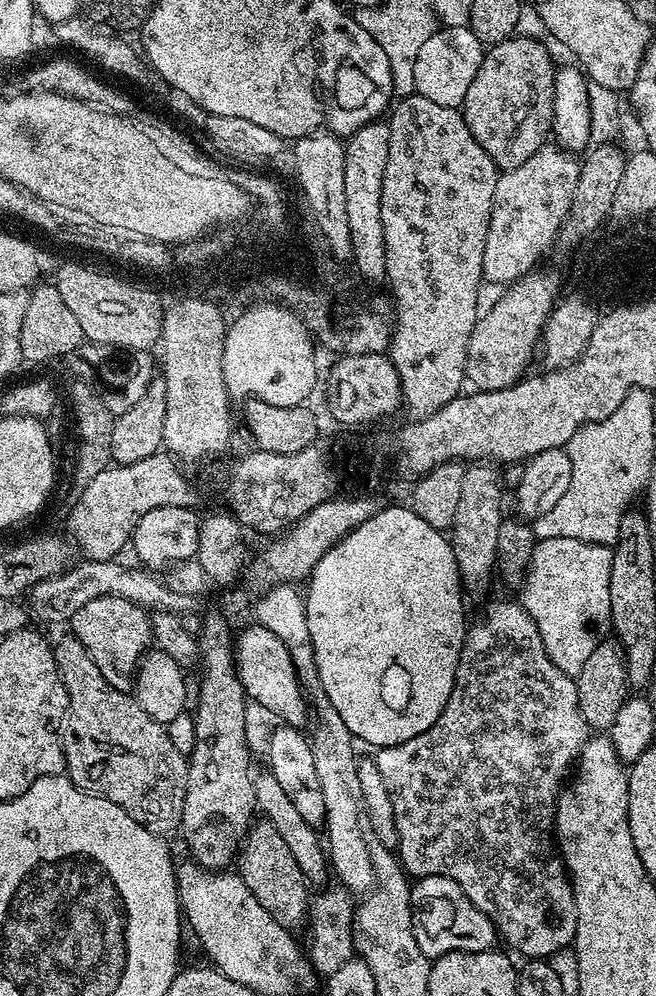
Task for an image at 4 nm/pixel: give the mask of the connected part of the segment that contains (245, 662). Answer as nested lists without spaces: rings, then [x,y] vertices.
[[[249,623],[249,628],[239,629],[234,640],[234,655],[236,657],[236,673],[244,687],[245,697],[256,704],[261,704],[272,716],[281,716],[279,719],[285,724],[293,726],[303,725],[303,720],[310,716],[310,704],[307,704],[306,693],[301,685],[300,676],[296,673],[294,662],[290,658],[290,650],[282,646],[280,639],[270,630],[266,630],[260,624]]]

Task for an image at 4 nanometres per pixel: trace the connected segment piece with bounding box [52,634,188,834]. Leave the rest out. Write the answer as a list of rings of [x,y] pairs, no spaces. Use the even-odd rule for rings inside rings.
[[[65,634],[60,641],[55,641],[52,653],[68,695],[68,715],[64,717],[62,725],[64,766],[68,779],[84,792],[106,798],[114,802],[114,806],[122,806],[122,810],[126,810],[134,822],[146,826],[146,830],[157,834],[175,833],[180,827],[182,802],[186,798],[188,762],[171,744],[167,727],[150,718],[135,695],[118,690],[106,682],[102,670],[98,670],[94,658],[90,658],[86,646],[82,646],[76,636]]]

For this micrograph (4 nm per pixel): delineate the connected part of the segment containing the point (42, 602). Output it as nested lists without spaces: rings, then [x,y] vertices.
[[[81,559],[73,563],[72,567],[58,576],[52,576],[49,580],[43,580],[34,585],[30,590],[32,604],[30,612],[33,617],[40,620],[49,620],[56,624],[59,620],[71,621],[72,615],[99,596],[117,596],[126,598],[130,602],[139,604],[145,610],[159,610],[162,612],[174,612],[185,614],[192,612],[198,604],[197,597],[190,594],[178,594],[168,588],[163,579],[158,580],[151,571],[143,567],[131,568],[128,564],[120,564],[116,560],[89,560]]]

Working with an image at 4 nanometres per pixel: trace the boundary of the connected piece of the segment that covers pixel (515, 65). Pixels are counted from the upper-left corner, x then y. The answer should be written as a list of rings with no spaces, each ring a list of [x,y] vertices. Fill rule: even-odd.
[[[513,34],[485,51],[478,70],[471,73],[462,111],[470,134],[490,154],[497,169],[522,166],[544,147],[552,130],[552,103],[556,68],[548,48],[540,40]]]

